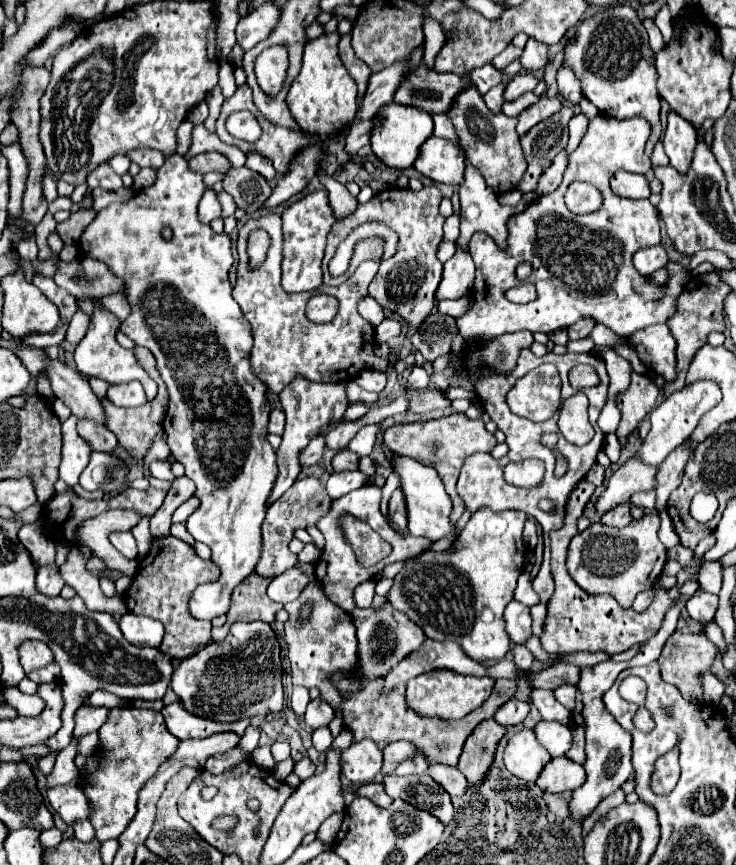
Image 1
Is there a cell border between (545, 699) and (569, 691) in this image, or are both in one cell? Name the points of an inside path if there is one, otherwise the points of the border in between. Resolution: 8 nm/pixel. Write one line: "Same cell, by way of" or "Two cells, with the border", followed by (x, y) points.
Two cells, with the border (554, 691), (557, 700), (559, 700), (559, 702), (561, 702), (561, 704), (563, 704), (563, 706), (568, 711), (572, 711)

